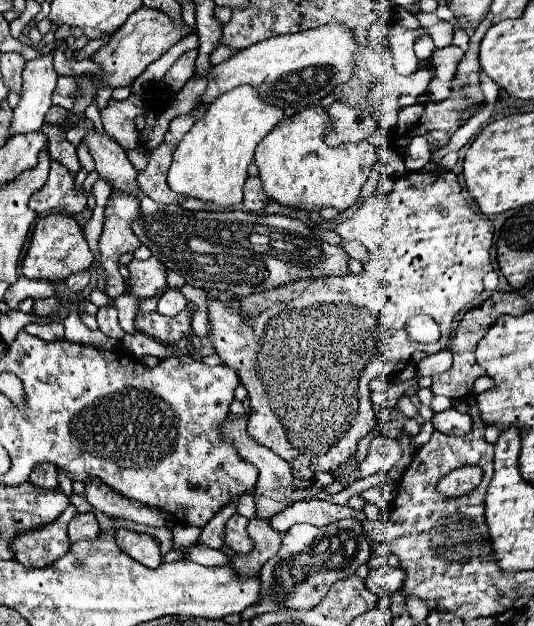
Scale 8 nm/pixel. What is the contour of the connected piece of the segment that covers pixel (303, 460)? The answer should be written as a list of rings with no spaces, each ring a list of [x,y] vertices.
[[[437,169],[437,171],[415,171],[415,173],[407,173],[399,179],[395,179],[395,185],[393,185],[393,191],[383,195],[383,197],[371,197],[367,201],[363,201],[361,205],[353,207],[337,225],[335,225],[335,231],[343,237],[343,239],[355,239],[359,243],[363,243],[367,249],[369,249],[369,261],[367,265],[363,265],[363,273],[361,275],[355,275],[349,273],[349,275],[343,275],[343,277],[317,277],[317,279],[299,279],[299,281],[289,281],[281,287],[271,289],[271,291],[265,291],[265,305],[261,307],[255,307],[255,309],[261,309],[257,315],[251,313],[251,317],[255,317],[255,323],[253,325],[247,325],[243,323],[243,319],[239,319],[239,315],[235,315],[233,311],[227,311],[219,301],[209,301],[207,307],[209,307],[209,323],[211,323],[211,329],[213,329],[213,347],[217,351],[217,355],[229,365],[233,367],[239,377],[241,377],[241,383],[245,385],[245,389],[249,391],[249,399],[251,399],[251,413],[249,413],[249,431],[251,435],[271,447],[277,455],[285,457],[293,471],[295,471],[295,477],[303,477],[303,479],[313,479],[313,473],[315,471],[331,471],[335,467],[339,467],[341,463],[345,463],[351,455],[355,455],[355,449],[357,449],[357,443],[361,437],[365,437],[367,433],[373,431],[375,427],[375,415],[373,415],[373,405],[371,405],[371,391],[369,391],[369,383],[383,375],[383,373],[389,373],[389,371],[401,371],[413,351],[417,349],[423,349],[421,343],[417,341],[411,341],[405,333],[405,321],[411,317],[411,311],[423,311],[423,315],[429,315],[437,321],[437,325],[441,327],[441,339],[435,343],[435,351],[441,351],[447,347],[447,341],[449,341],[449,335],[451,335],[451,323],[455,317],[461,315],[463,309],[467,309],[469,305],[473,305],[479,295],[483,293],[483,275],[489,273],[493,269],[491,265],[491,245],[493,245],[493,221],[489,217],[485,217],[483,213],[475,211],[471,207],[471,203],[467,201],[467,193],[463,191],[461,183],[459,183],[459,177],[455,173],[451,173],[449,169]]]

